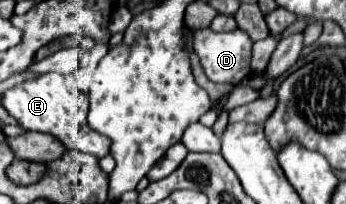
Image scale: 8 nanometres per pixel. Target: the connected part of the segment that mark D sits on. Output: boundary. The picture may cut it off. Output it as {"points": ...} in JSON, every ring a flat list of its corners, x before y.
{"points":[[209,27,203,31,193,31,193,49,199,55,199,61,207,79,213,83,241,83,245,77,249,77,251,47,253,47,251,37,241,29,229,31,229,33,215,33]]}

